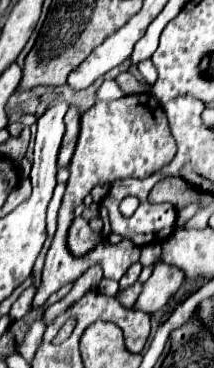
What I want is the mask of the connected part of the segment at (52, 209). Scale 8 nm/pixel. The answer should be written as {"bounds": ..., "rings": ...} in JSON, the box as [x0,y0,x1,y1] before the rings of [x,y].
{"bounds":[46,183,65,242],"rings":[[[58,183],[54,189],[53,197],[48,205],[46,216],[47,242],[51,242],[57,227],[58,211],[65,192],[65,183]]]}

